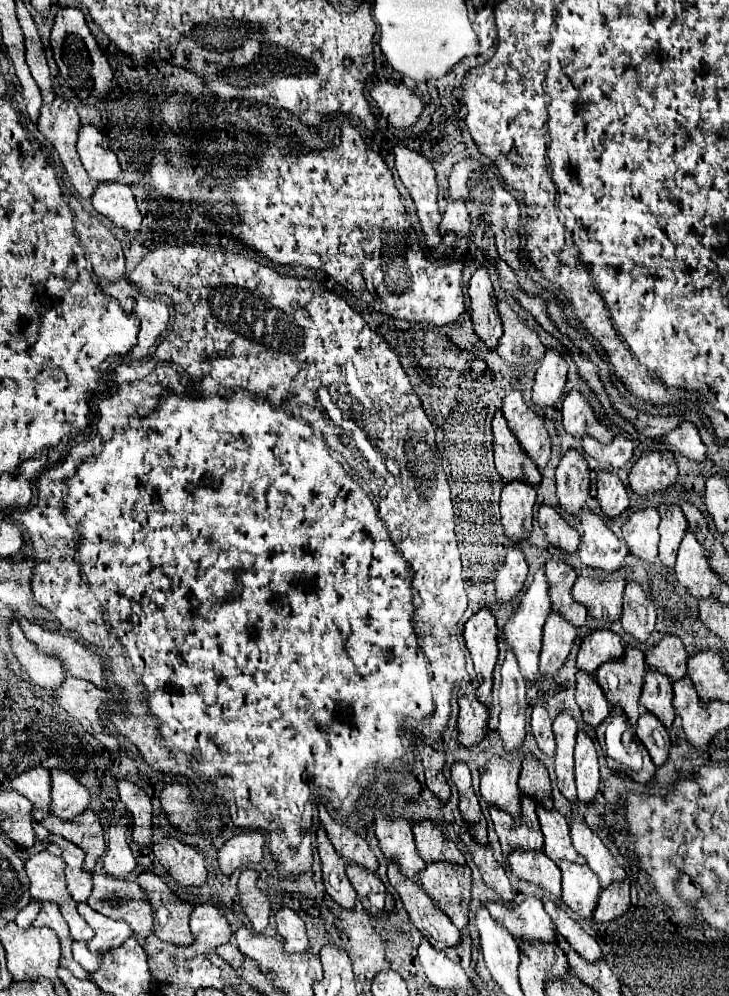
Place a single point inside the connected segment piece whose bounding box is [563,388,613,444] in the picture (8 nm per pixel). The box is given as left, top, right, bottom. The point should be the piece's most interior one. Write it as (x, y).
(578, 416)

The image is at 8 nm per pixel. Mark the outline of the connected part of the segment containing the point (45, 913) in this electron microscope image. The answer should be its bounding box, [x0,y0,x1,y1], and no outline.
[33,902,89,978]

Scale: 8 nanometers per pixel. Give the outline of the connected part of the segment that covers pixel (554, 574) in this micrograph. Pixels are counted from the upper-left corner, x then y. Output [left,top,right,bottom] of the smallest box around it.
[545,556,587,628]

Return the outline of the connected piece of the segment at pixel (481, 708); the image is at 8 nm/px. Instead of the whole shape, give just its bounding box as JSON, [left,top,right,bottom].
[459,696,489,746]

